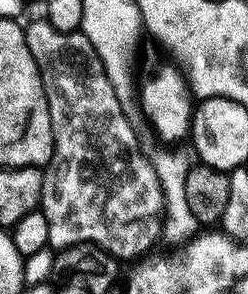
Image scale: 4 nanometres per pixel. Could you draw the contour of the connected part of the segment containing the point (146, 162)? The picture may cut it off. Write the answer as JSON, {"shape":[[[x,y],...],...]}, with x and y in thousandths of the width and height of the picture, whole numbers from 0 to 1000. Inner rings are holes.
{"shape":[[[190,68],[109,78],[97,88],[105,150],[121,163],[121,190],[161,235],[177,310],[194,330],[194,364],[202,367],[202,422],[210,425],[210,541],[194,548],[177,578],[177,622],[169,626],[169,667],[161,670],[157,714],[185,735],[185,762],[202,762],[202,803],[194,806],[198,840],[214,854],[262,850],[274,837],[310,837],[335,823],[375,823],[383,837],[407,837],[427,861],[456,864],[472,884],[500,878],[577,881],[597,847],[649,813],[653,803],[653,731],[661,724],[661,656],[645,639],[645,616],[613,568],[609,534],[593,520],[565,514],[565,483],[548,473],[548,442],[516,418],[520,391],[484,364],[476,327],[460,313],[460,286],[427,259],[427,231],[363,136],[323,102],[298,109],[234,109]]]}

